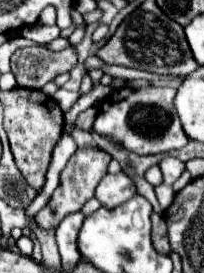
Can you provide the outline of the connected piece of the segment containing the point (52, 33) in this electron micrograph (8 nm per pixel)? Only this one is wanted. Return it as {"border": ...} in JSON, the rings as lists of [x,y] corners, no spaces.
{"border":[[[36,23],[36,25],[24,27],[24,29],[22,29],[22,37],[32,39],[32,41],[38,43],[38,45],[46,45],[46,43],[54,41],[56,37],[60,37],[60,29],[58,29],[56,25],[52,25],[52,27],[44,27],[44,25]]]}

